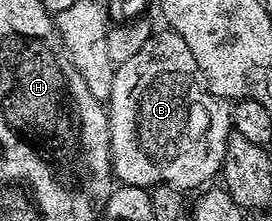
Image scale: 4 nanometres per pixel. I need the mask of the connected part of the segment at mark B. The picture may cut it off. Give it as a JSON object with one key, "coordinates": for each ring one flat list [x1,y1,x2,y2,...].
{"coordinates":[[170,30,162,31,156,31,151,35,149,42,145,42,145,46,141,50,137,50,137,54,133,54,133,58,129,58,129,62,120,64,115,69,115,85,111,91,110,101,106,105,107,125,111,131,111,171,119,184,132,184,148,190,154,188,156,184,168,184,180,190,188,190,187,188,199,190,210,185,214,181,211,179,214,176,216,179,222,173,223,163,225,162,225,146,233,134,231,104,226,99,216,96,210,86,207,85,207,79,201,70,201,66,197,66,197,58,193,58,189,46,185,46,185,38,181,38]]}

